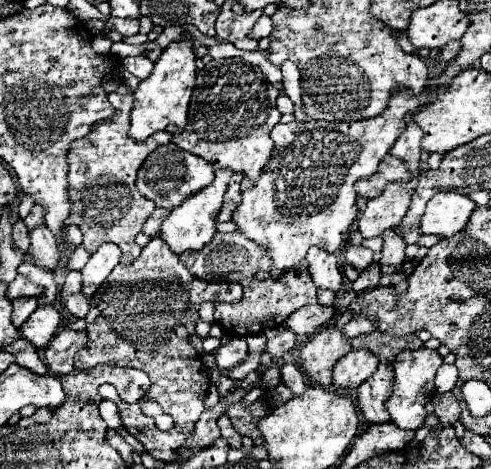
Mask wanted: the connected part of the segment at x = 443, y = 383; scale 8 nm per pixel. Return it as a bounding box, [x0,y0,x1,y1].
[435,364,457,394]

